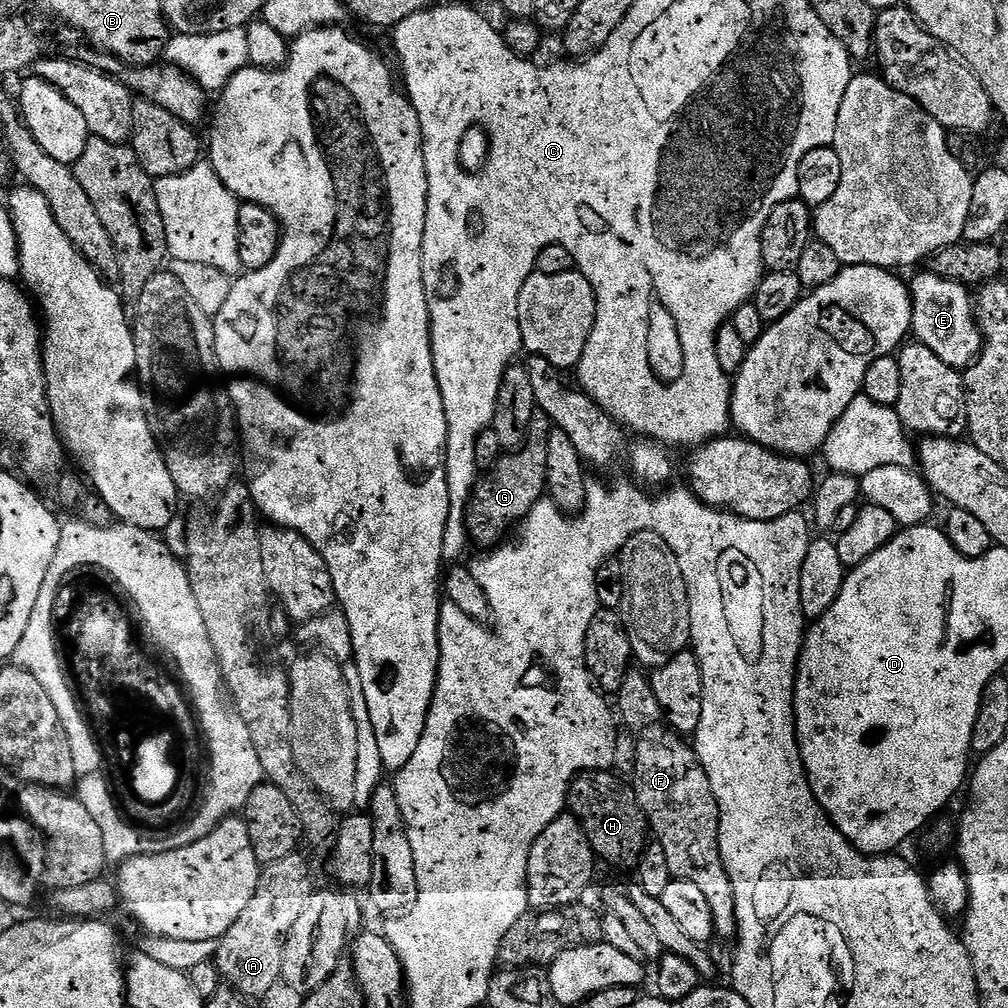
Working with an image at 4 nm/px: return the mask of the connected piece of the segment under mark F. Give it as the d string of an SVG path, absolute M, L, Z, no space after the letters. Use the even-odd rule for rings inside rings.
M667 735L644 740L636 748L636 803L644 812L655 843L660 844L666 854L666 866L670 866L672 877L693 883L694 886L698 886L698 890L702 890L706 903L710 905L710 914L714 914L716 936L731 941L736 934L734 886L720 857L720 811L710 790L710 778L706 778L700 759L696 756L695 747L679 735Z

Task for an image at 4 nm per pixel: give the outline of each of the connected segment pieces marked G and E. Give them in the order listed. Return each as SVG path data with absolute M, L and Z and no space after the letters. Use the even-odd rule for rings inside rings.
M512 450L501 455L494 467L487 469L477 479L469 498L466 527L471 543L481 544L491 550L505 539L508 531L515 529L532 514L535 504L541 503L546 492L544 483L544 458L539 451Z
M931 274L911 281L912 330L911 335L925 344L946 366L957 370L967 369L980 354L982 337L974 315L974 296L965 285L950 282Z

